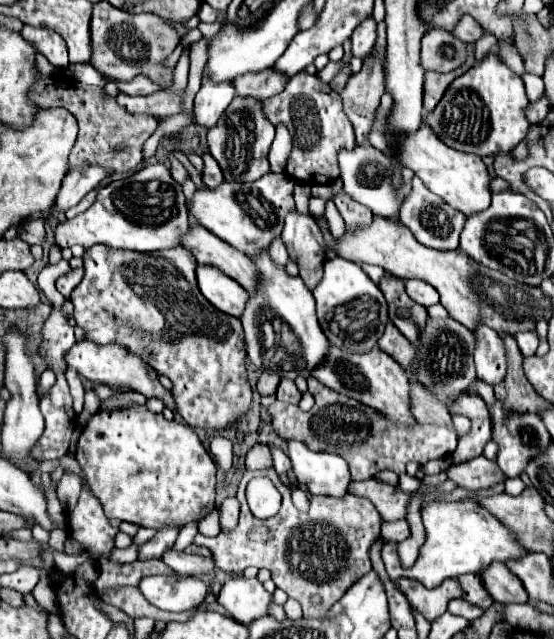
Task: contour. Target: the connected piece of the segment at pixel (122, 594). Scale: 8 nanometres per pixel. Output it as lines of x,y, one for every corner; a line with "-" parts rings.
120,588
120,590
114,590
114,592
108,592
104,594
102,598
104,602
124,610
130,618
154,618
154,620
164,620
164,622
186,622
188,618
192,618
196,612
202,612
206,610
206,606
196,606
192,610
186,610
186,612
178,612
178,614
172,614
172,612
162,612
162,610
156,610
152,604
148,604
144,600
144,596
138,592
138,588

